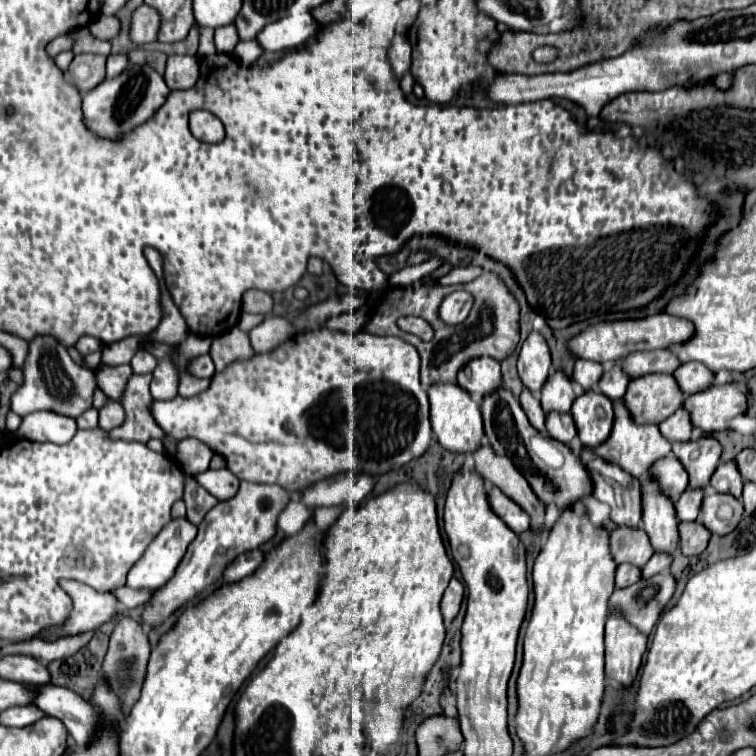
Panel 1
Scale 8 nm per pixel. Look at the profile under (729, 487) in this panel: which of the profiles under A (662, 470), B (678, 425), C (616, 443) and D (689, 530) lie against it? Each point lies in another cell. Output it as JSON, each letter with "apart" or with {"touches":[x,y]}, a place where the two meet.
{"A":"apart","B":"apart","C":"apart","D":"apart"}

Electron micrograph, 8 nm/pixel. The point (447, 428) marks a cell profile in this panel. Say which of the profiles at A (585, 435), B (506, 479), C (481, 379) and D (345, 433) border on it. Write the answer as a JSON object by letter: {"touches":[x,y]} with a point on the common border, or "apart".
{"A":"apart","B":{"touches":[480,446]},"C":{"touches":[467,392]},"D":{"touches":[428,414]}}

